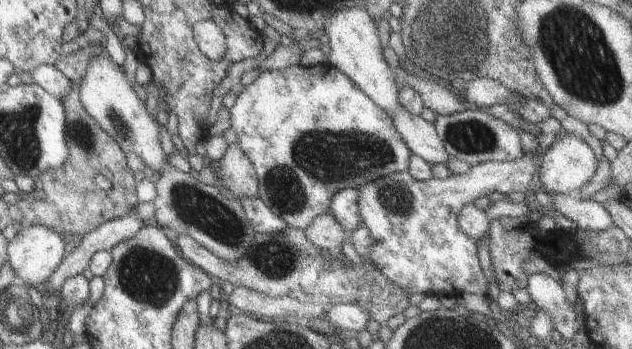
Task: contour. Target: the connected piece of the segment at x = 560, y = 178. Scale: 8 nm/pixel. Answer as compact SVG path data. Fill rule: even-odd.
M564 132L555 138L555 142L541 154L538 170L539 182L543 192L553 192L553 194L573 194L589 182L594 175L597 160L593 156L593 151L581 138Z

